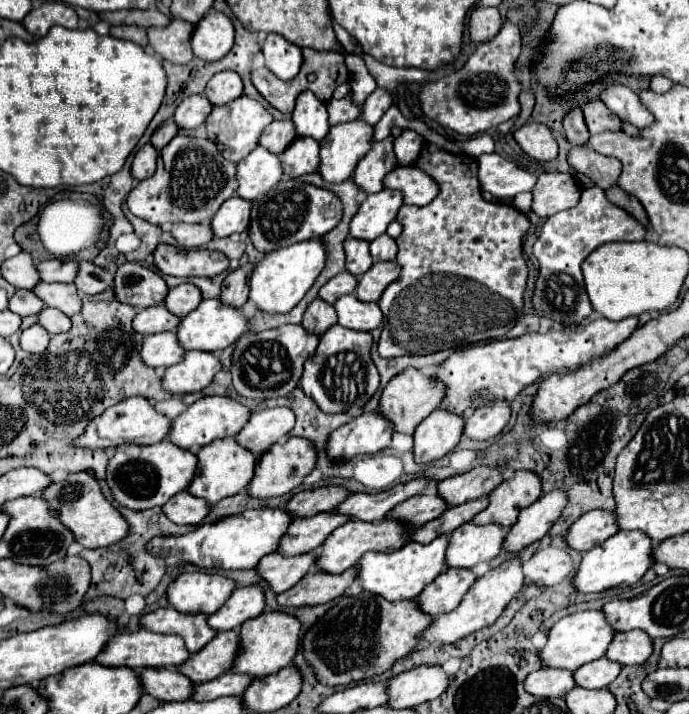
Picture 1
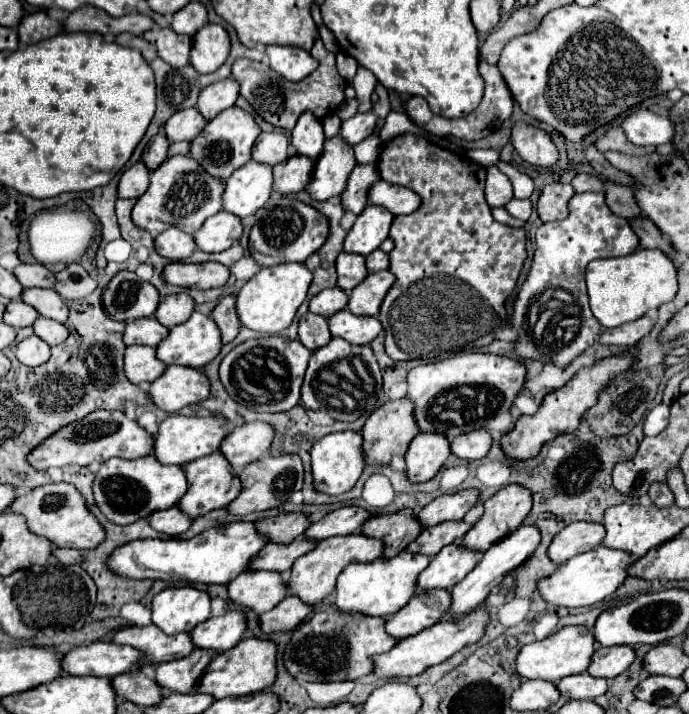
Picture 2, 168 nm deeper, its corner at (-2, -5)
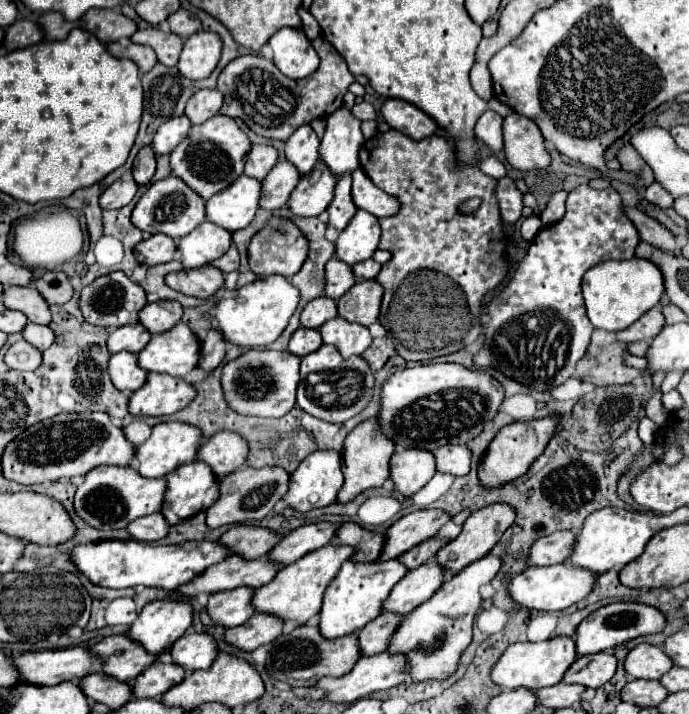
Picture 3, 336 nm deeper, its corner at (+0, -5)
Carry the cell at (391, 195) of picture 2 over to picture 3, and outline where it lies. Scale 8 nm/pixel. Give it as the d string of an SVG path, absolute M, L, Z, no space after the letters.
M356 169L352 173L352 201L358 209L364 209L378 219L390 217L400 209L396 197L386 195L382 189L376 189L366 173L362 173L362 169Z

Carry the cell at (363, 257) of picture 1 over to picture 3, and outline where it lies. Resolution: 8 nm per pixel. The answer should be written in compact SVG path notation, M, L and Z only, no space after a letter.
M332 257L326 263L326 287L324 295L330 299L340 299L352 285L356 283L352 267L346 265L344 261Z

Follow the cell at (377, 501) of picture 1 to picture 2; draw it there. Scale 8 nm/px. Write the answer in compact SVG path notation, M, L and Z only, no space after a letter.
M344 505L340 509L334 509L330 515L320 519L318 523L312 523L306 529L306 537L314 539L314 541L322 541L322 539L334 537L334 535L358 533L360 525L364 525L364 521L368 521L370 517L372 517L372 513L368 513L362 507Z

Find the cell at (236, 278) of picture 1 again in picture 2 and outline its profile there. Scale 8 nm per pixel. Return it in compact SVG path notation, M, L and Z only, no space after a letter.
M224 295L224 299L220 299L220 303L212 311L212 319L216 321L218 329L222 331L224 343L230 343L240 331L240 319L236 317L234 301L236 301L236 295Z

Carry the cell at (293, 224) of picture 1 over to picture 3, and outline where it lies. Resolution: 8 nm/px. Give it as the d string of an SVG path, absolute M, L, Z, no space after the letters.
M272 217L268 225L258 235L252 237L252 243L248 247L248 263L258 277L268 277L268 275L292 277L302 267L306 253L308 253L308 241L302 237L298 227L290 219Z

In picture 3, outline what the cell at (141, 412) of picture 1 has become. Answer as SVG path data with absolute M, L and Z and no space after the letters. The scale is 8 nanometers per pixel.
M62 413L32 425L26 433L20 433L14 441L10 441L2 453L2 473L6 479L20 485L36 485L86 475L98 465L130 465L132 459L134 445L124 437L122 429L110 423L106 413Z

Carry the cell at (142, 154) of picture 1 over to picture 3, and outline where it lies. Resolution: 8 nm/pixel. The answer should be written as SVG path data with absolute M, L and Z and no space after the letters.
M130 173L122 175L116 183L112 183L102 195L100 195L100 207L102 209L120 209L128 205L138 191L136 181L132 179Z

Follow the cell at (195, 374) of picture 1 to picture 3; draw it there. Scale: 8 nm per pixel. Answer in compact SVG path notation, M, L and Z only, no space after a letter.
M150 373L146 383L130 395L128 409L134 417L164 417L184 409L194 395L194 387L180 377Z

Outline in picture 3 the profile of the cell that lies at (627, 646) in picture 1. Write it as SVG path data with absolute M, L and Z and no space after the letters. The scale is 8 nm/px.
M594 653L586 657L578 657L570 669L564 673L564 683L578 683L590 689L602 687L612 679L616 671L616 657L608 653Z

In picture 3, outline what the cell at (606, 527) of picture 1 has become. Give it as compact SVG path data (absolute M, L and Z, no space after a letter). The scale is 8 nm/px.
M556 531L538 539L526 557L530 567L544 567L544 565L558 565L564 563L574 547L574 533L572 531Z

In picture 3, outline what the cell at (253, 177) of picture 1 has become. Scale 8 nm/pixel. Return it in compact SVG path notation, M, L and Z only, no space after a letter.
M248 175L206 201L206 219L230 233L250 225L258 209L260 183Z

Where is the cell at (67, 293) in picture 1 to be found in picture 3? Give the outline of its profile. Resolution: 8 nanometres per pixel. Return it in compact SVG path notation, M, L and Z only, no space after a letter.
M4 287L2 303L6 309L22 311L30 323L48 325L50 323L50 309L42 295L36 293L34 287Z

